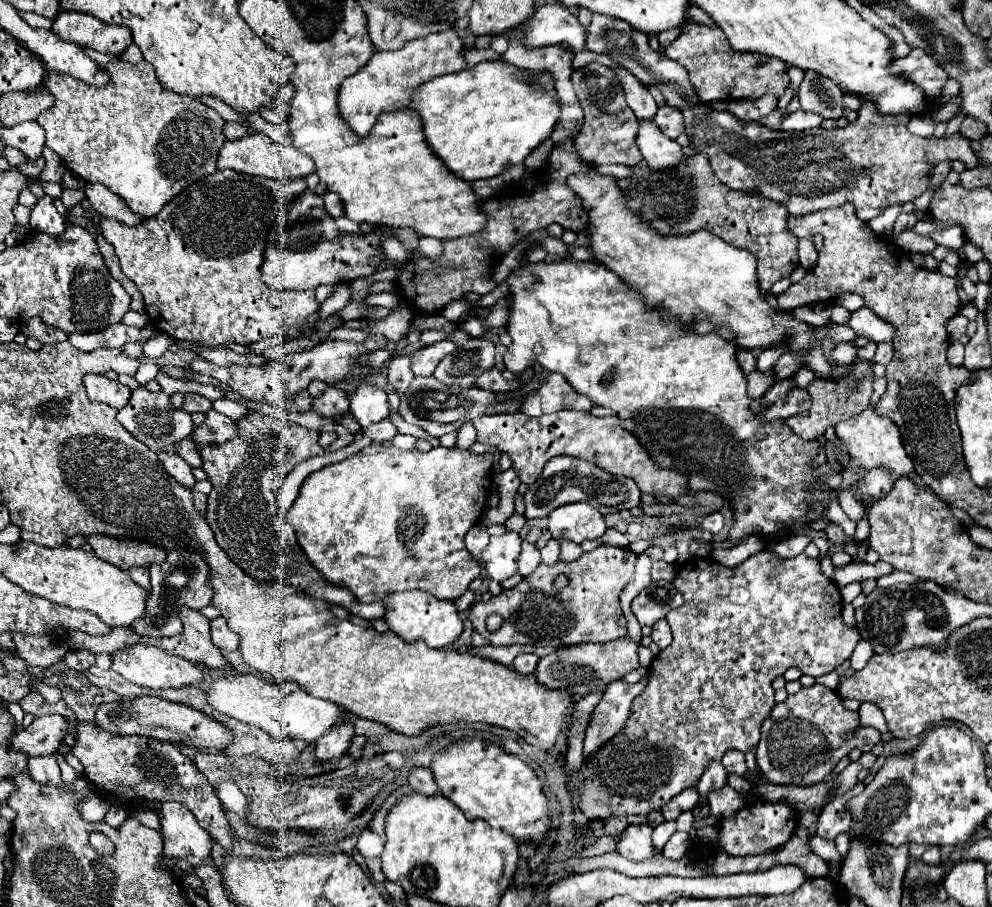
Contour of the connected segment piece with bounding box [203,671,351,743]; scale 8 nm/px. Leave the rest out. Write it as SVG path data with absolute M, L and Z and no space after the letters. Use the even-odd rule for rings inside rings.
M203 671L203 673L205 673L205 677L211 679L211 685L207 687L207 699L219 713L225 713L225 715L235 717L249 725L257 725L259 729L271 733L275 739L301 739L305 743L317 743L317 739L323 737L325 733L329 733L329 729L333 729L333 725L351 719L349 711L341 709L337 703L333 703L329 699L317 699L293 681L267 683L257 675L245 675L245 673L237 673L235 677L219 677L219 673L207 673L207 671Z

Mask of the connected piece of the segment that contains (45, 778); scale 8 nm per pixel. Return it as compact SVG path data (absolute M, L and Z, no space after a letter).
M55 755L29 757L27 771L29 771L31 779L37 781L37 783L45 783L49 787L59 787L61 785L61 771L59 771Z

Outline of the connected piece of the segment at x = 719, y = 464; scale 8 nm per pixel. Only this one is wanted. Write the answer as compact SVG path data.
M561 259L561 261L551 261L551 263L545 263L545 261L543 263L525 263L523 267L517 267L507 277L507 289L509 289L509 299L511 299L511 309L509 309L509 317L507 317L507 331L509 331L513 341L511 341L511 347L507 347L507 351L503 355L503 363L511 373L519 375L519 373L533 369L533 367L541 367L541 369L549 369L553 373L561 373L573 385L573 389L577 393L587 395L595 405L615 409L617 417L621 419L621 427L631 431L641 441L641 445L653 455L657 465L689 473L689 489L691 491L717 491L717 493L723 493L733 503L735 525L731 527L731 537L735 541L741 541L751 533L757 533L765 539L771 537L771 535L779 535L781 531L785 531L785 527L795 527L795 523L799 523L805 517L805 513L809 509L807 491L809 491L809 485L815 481L811 461L819 451L819 443L817 441L805 441L805 439L797 437L791 431L791 427L781 419L771 421L771 423L753 419L755 413L749 409L751 399L745 391L747 379L745 379L745 373L741 371L741 367L735 359L735 351L737 351L735 343L721 339L717 333L695 335L691 331L681 329L681 325L675 319L667 317L665 313L647 311L645 305L643 305L643 299L639 297L639 293L635 289L629 289L625 283L621 283L617 279L615 273L611 273L601 263L595 263L595 261Z

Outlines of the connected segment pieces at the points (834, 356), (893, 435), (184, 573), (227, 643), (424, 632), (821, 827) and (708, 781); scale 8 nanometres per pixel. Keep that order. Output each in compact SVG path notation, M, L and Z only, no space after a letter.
M837 343L831 351L831 361L837 365L851 365L857 357L857 347L853 343Z
M867 407L863 413L859 413L857 417L849 419L849 421L837 423L835 425L835 433L847 445L849 455L857 461L859 467L863 467L863 469L885 467L895 479L909 477L909 475L915 473L913 461L909 459L909 455L903 449L903 441L901 441L901 435L899 435L897 425L891 419L885 419L885 417L875 415L873 407Z
M175 549L167 555L167 559L161 565L151 565L151 593L147 597L147 611L141 621L133 621L131 629L139 637L171 637L175 633L183 631L181 619L179 619L179 609L189 607L189 609L203 609L211 603L211 587L209 587L209 569L201 553L193 549Z
M217 617L217 619L209 621L209 623L211 623L211 641L213 641L213 645L223 649L223 651L237 651L239 637L237 637L237 633L233 633L227 627L225 619Z
M403 591L393 593L385 599L389 611L387 611L387 625L393 633L397 633L405 641L417 641L423 639L433 649L443 649L447 645L453 645L461 633L463 633L463 619L455 607L453 601L441 601L425 591Z
M859 781L853 789L849 789L847 793L843 793L841 797L835 797L833 801L829 801L825 805L825 809L819 815L819 823L817 823L817 835L823 839L835 839L839 833L847 833L851 819L845 813L845 805L851 797L859 795L863 791L863 781Z
M713 761L707 771L703 773L703 777L699 779L697 791L701 797L707 797L711 791L719 791L727 785L727 771L721 765L721 761Z

